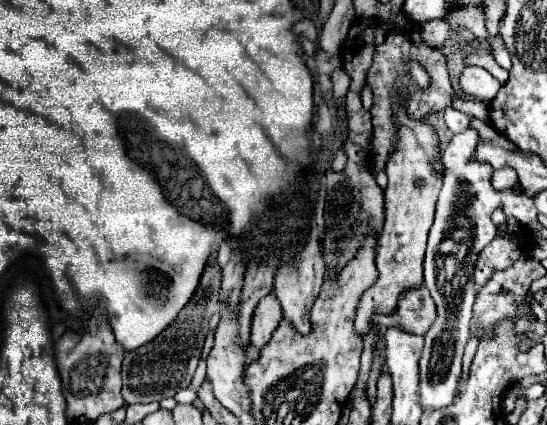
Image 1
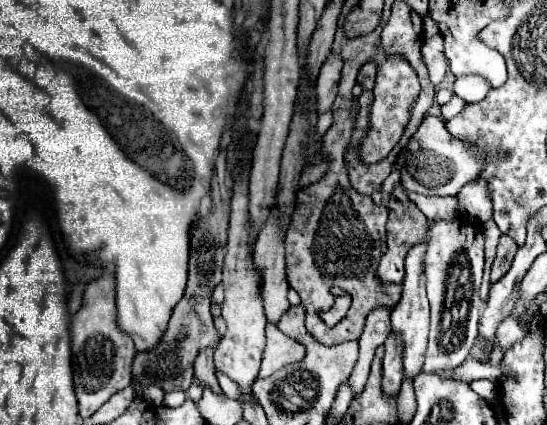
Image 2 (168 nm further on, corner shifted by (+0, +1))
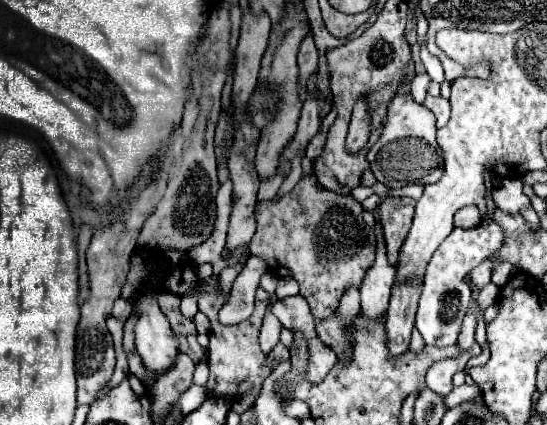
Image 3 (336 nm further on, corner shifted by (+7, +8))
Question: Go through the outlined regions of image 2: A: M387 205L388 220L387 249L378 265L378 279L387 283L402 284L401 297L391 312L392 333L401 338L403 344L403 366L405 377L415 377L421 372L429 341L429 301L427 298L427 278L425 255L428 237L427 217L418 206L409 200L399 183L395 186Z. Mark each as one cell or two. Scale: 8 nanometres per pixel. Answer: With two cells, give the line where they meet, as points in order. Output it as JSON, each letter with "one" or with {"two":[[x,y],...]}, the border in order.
{"A":{"two":[[425,240],[416,243],[405,254],[403,259],[404,274],[401,283]]}}

